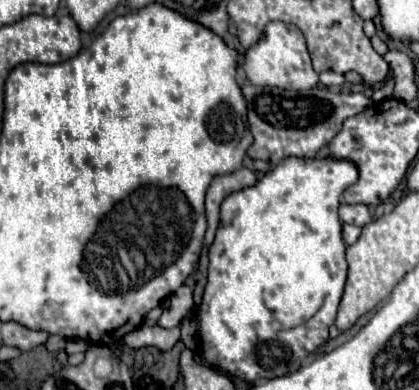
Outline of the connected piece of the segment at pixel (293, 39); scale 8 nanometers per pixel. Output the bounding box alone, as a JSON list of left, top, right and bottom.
[242,22,318,90]

